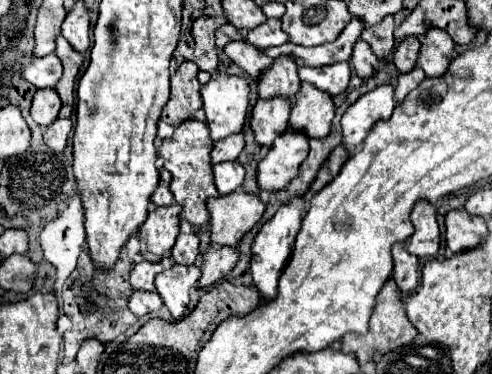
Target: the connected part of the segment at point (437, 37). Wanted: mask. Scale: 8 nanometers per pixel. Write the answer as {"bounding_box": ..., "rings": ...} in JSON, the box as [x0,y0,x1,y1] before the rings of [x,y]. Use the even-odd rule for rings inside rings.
{"bounding_box":[417,28,455,76],"rings":[[[429,28],[421,40],[417,66],[421,66],[427,76],[443,76],[445,68],[449,68],[449,60],[453,58],[453,48],[455,44],[447,32]]]}

